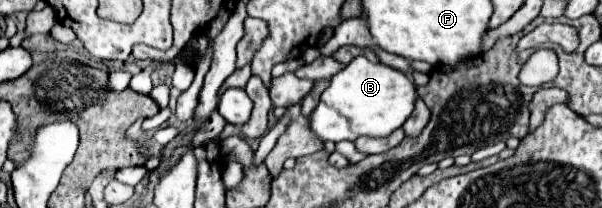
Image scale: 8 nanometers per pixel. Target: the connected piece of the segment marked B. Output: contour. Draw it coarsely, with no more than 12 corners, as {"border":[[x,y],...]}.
{"border":[[357,56],[311,114],[319,140],[385,138],[415,108],[403,72]]}

